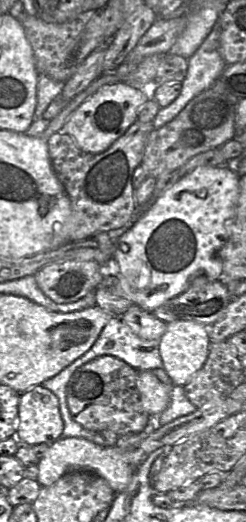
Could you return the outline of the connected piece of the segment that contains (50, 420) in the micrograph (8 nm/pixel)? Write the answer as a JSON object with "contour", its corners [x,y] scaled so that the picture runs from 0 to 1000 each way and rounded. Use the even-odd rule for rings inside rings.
{"contour":[[[175,738],[85,753],[65,837],[85,851],[211,851],[256,831],[236,761]]]}

